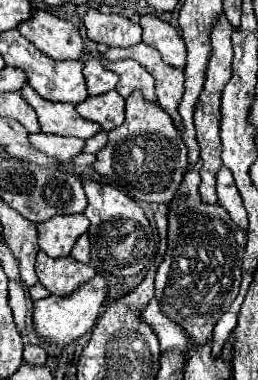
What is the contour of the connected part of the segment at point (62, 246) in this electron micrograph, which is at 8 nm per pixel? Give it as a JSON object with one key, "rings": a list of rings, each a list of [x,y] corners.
{"rings":[[[57,215],[37,225],[39,247],[49,257],[67,257],[75,241],[87,229],[89,229],[89,219],[85,219],[85,215]]]}

